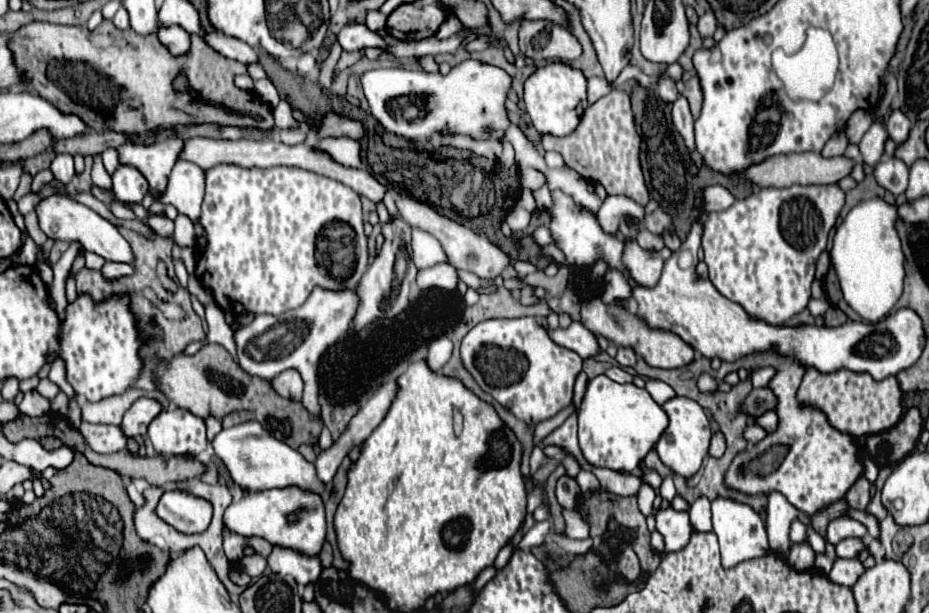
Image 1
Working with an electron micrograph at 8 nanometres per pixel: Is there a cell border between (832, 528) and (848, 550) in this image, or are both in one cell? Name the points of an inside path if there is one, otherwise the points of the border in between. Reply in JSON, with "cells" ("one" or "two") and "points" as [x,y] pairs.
{"cells":"two","points":[[835,546],[837,543],[839,543],[840,540],[848,538],[857,538],[866,541]]}

